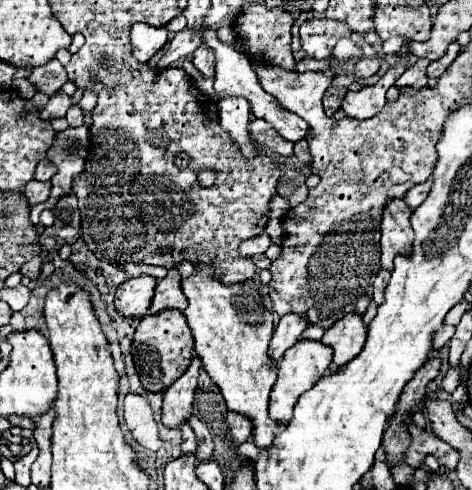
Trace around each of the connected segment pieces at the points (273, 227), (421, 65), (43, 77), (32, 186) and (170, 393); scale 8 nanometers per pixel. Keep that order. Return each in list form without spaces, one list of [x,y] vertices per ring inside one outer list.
[[[270,218],[264,231],[270,236],[270,239],[274,244],[279,246],[282,245],[285,233],[280,219]]]
[[[420,58],[414,66],[406,68],[404,74],[396,80],[396,86],[402,88],[402,86],[412,86],[412,88],[422,88],[426,86],[428,82],[428,76],[426,76],[426,66],[430,64],[428,58]]]
[[[52,58],[50,62],[46,62],[46,64],[42,64],[42,66],[36,66],[36,68],[32,70],[32,74],[28,76],[28,80],[30,80],[40,92],[52,96],[54,92],[58,92],[58,90],[68,82],[68,74],[66,74],[64,66],[62,66],[56,58]]]
[[[30,180],[24,188],[24,194],[30,202],[30,206],[36,206],[36,204],[42,204],[48,200],[50,196],[50,182],[38,182],[38,180]]]
[[[194,356],[186,372],[166,388],[162,402],[162,422],[166,426],[174,428],[180,422],[186,422],[186,418],[192,414],[192,402],[194,402],[194,390],[196,390],[200,366],[202,366],[200,358]]]

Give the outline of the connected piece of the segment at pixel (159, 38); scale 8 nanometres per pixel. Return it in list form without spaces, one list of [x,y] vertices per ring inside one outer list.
[[[136,22],[130,30],[132,54],[138,62],[148,62],[168,40],[168,30],[164,26],[150,26]]]

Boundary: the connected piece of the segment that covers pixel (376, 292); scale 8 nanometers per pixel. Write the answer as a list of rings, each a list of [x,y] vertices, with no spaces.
[[[378,270],[373,284],[373,300],[377,306],[384,301],[384,290],[388,280],[390,280],[390,270]]]

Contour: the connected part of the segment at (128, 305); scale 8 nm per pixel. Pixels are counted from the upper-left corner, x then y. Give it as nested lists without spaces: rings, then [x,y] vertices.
[[[142,274],[136,278],[126,278],[118,288],[116,288],[116,310],[122,316],[144,316],[150,308],[152,294],[154,294],[156,278]]]

